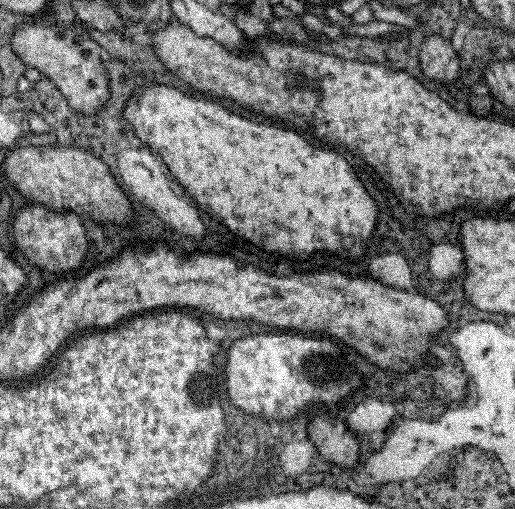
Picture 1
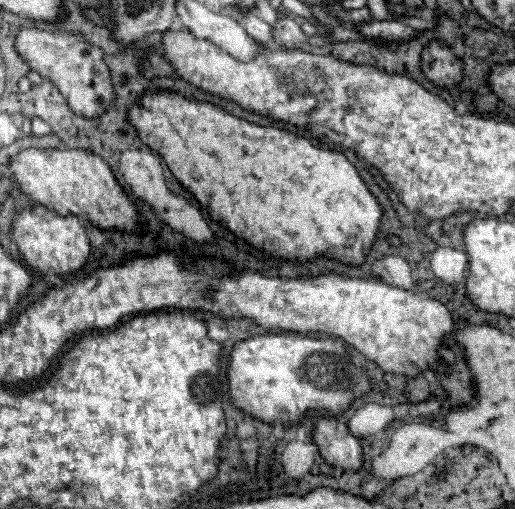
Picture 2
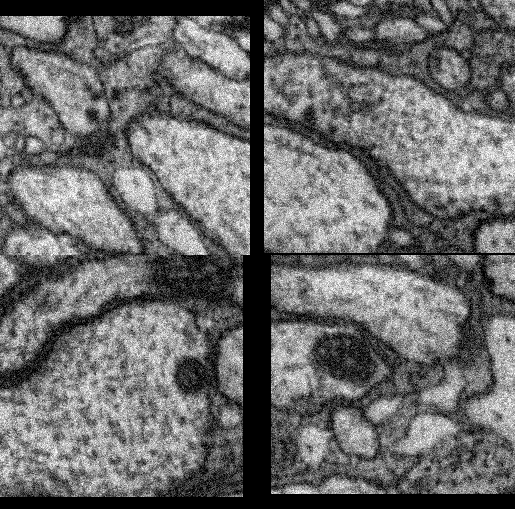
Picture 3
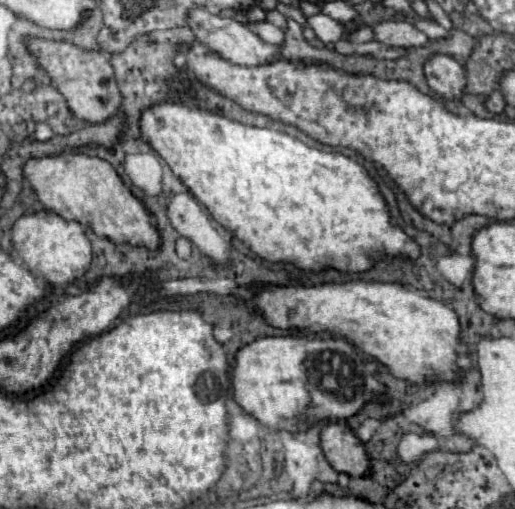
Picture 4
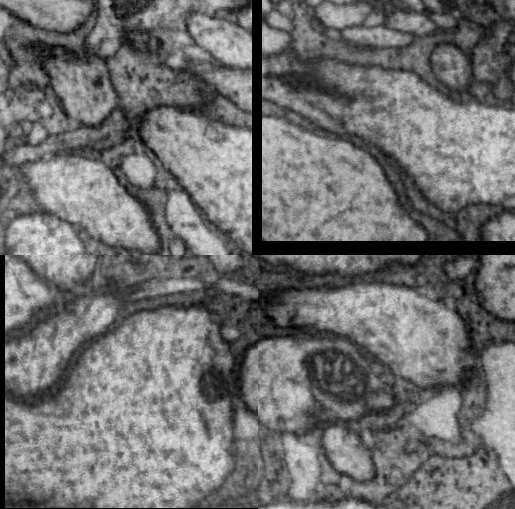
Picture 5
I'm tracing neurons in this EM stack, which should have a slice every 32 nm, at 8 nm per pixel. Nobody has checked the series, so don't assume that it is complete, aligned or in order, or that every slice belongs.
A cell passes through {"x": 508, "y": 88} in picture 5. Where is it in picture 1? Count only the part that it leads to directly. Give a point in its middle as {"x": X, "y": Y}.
{"x": 481, "y": 105}

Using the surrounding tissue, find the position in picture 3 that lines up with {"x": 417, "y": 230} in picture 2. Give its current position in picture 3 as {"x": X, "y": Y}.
{"x": 423, "y": 228}

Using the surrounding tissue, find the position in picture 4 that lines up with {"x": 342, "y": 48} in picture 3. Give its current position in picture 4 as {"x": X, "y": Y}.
{"x": 336, "y": 50}

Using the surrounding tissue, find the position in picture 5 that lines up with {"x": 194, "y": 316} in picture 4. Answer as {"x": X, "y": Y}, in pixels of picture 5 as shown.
{"x": 199, "y": 315}

